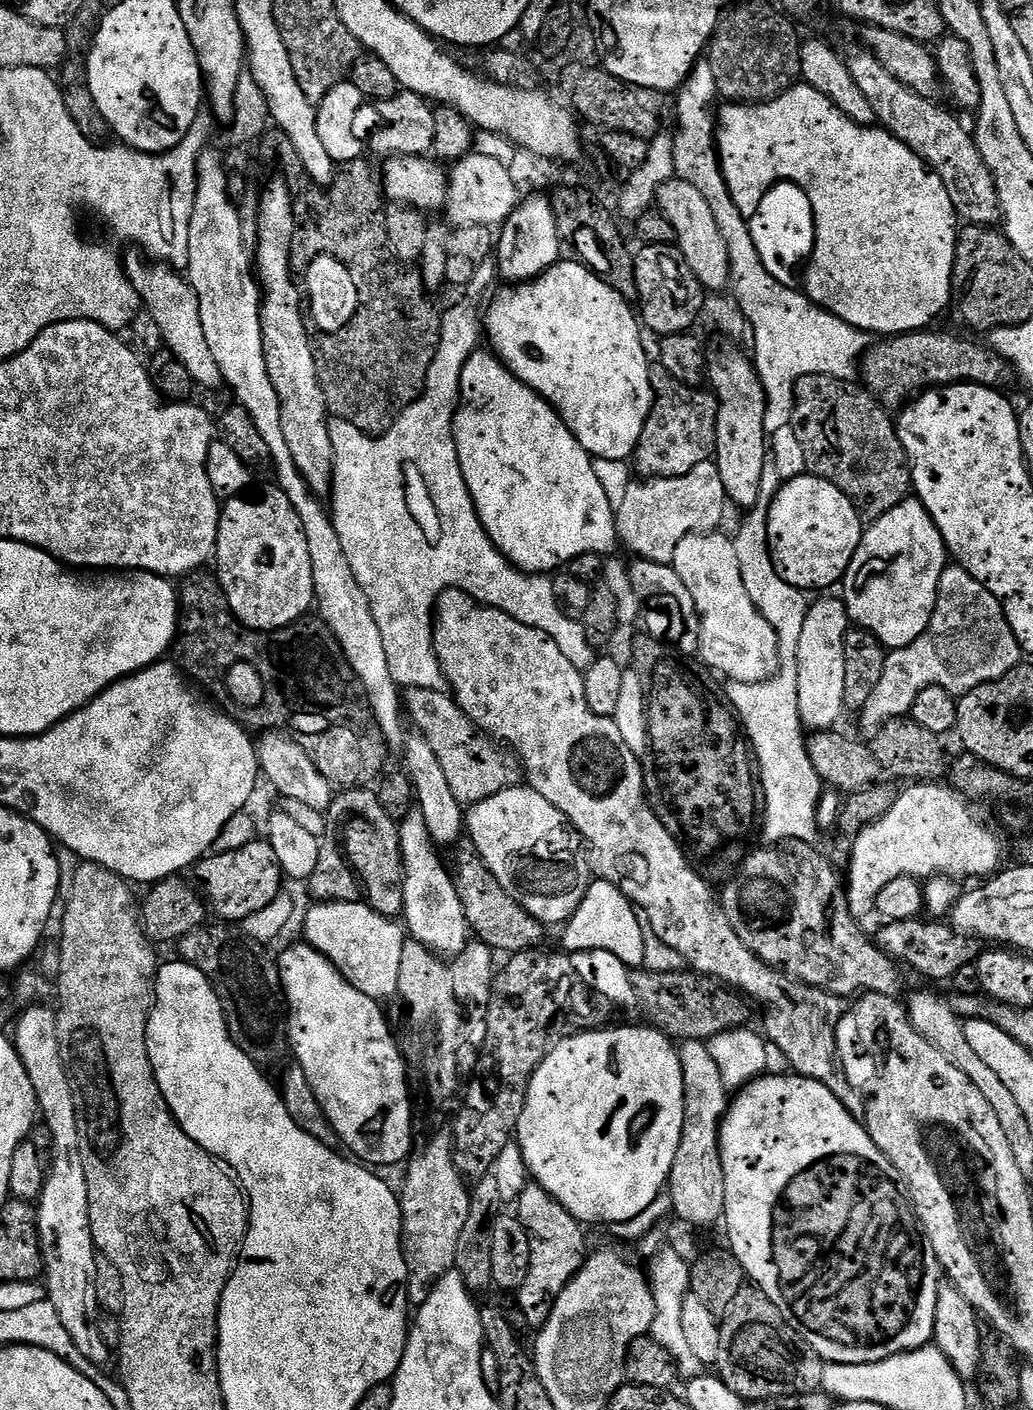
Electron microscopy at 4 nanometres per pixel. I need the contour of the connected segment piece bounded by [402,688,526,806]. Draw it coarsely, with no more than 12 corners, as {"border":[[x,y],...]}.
{"border":[[405,688],[402,708],[461,806],[525,783],[519,756],[448,692]]}

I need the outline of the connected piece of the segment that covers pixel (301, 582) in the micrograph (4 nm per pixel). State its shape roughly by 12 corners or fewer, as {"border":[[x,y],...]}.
{"border":[[278,486],[223,505],[214,572],[257,632],[316,598],[302,518]]}

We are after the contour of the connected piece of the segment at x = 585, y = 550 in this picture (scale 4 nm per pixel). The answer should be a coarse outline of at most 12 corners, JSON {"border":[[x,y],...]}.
{"border":[[491,351],[452,433],[494,546],[544,574],[615,553],[593,457]]}

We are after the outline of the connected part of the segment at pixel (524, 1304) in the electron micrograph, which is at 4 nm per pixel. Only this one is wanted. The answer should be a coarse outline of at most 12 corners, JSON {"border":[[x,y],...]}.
{"border":[[535,1182],[514,1208],[530,1238],[518,1293],[532,1330],[589,1255],[585,1225]]}

